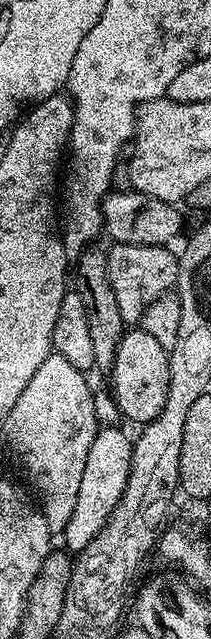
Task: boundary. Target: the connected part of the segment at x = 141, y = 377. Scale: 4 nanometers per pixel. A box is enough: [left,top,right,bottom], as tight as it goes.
[109,328,169,424]

